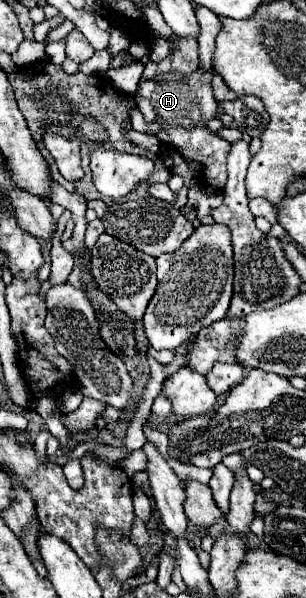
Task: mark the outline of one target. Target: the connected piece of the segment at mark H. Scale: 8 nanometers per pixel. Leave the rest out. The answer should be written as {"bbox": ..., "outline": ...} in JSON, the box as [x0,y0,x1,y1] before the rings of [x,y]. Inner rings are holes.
{"bbox":[134,65,230,189],"outline":[[[202,65],[192,73],[158,73],[154,79],[140,81],[138,91],[134,95],[136,107],[144,115],[144,121],[158,121],[162,131],[158,139],[164,145],[174,147],[186,161],[192,161],[200,173],[204,185],[222,189],[226,185],[226,157],[230,151],[230,143],[224,141],[218,133],[210,131],[206,123],[210,121],[210,113],[218,111],[218,103],[212,95],[210,81],[214,77],[212,69],[204,69]]]}

